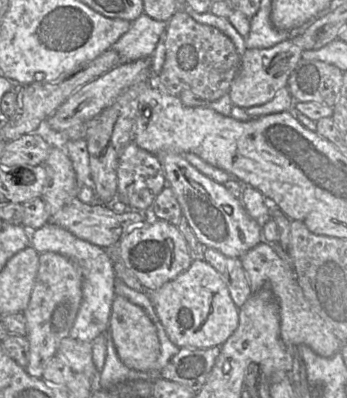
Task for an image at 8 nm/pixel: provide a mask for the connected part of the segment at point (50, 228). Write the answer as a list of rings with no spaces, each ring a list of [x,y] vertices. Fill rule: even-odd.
[[[47,223],[35,231],[30,231],[30,246],[39,254],[54,252],[63,255],[73,261],[82,272],[82,301],[69,336],[92,343],[99,335],[107,333],[112,303],[116,296],[116,274],[107,250],[79,239],[68,230],[53,223]]]

